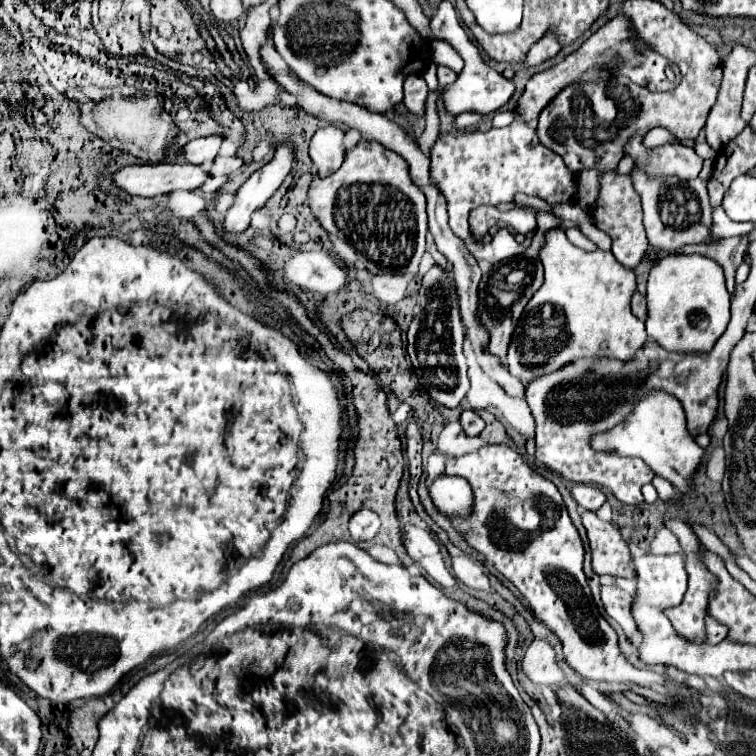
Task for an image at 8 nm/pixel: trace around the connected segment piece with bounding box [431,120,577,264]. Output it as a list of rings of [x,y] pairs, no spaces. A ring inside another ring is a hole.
[[[517,120],[507,128],[491,128],[489,132],[467,132],[467,134],[445,134],[431,146],[431,176],[435,186],[447,198],[449,226],[465,242],[467,250],[475,260],[487,260],[497,264],[519,250],[515,244],[505,244],[505,238],[493,238],[491,244],[475,242],[469,232],[467,214],[479,204],[513,202],[517,192],[527,196],[539,196],[549,206],[575,202],[577,180],[567,170],[563,158],[549,148],[539,144],[535,136],[535,122]]]

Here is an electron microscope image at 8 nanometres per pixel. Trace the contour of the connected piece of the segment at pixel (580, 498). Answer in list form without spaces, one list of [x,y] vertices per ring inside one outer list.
[[[575,484],[571,494],[573,494],[573,498],[577,500],[579,506],[583,506],[591,512],[599,510],[605,502],[605,494],[597,486],[591,486],[591,484]]]

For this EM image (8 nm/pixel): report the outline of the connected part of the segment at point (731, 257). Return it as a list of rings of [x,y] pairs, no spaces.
[[[731,236],[731,238],[721,238],[709,244],[683,246],[681,250],[677,250],[677,254],[701,254],[701,256],[715,260],[725,272],[729,294],[733,294],[735,292],[735,272],[747,254],[747,246],[749,246],[749,236]]]

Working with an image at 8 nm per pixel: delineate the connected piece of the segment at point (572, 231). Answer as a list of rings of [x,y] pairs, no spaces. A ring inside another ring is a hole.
[[[569,228],[569,230],[565,230],[565,234],[567,234],[567,238],[571,240],[571,244],[575,244],[577,248],[583,248],[583,250],[587,250],[587,252],[593,252],[597,246],[581,232],[581,230],[577,230],[577,228]]]

